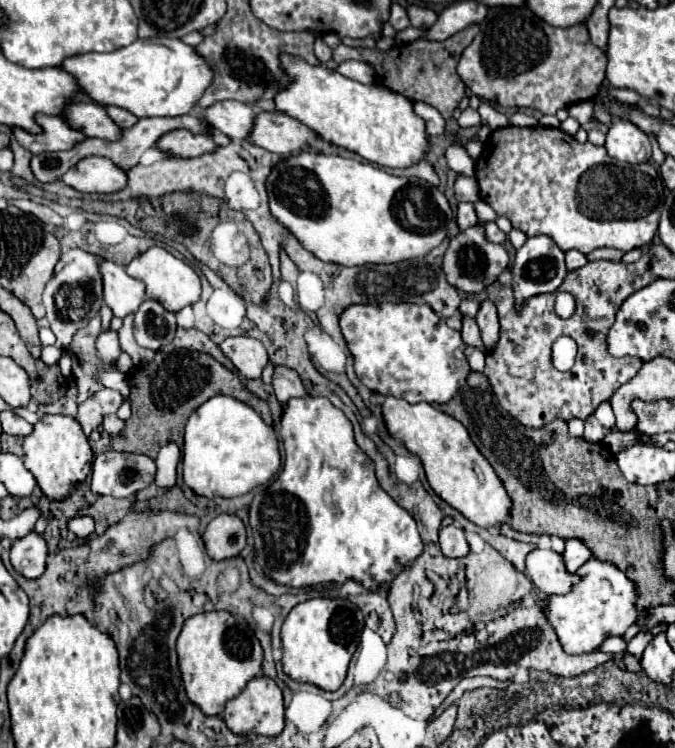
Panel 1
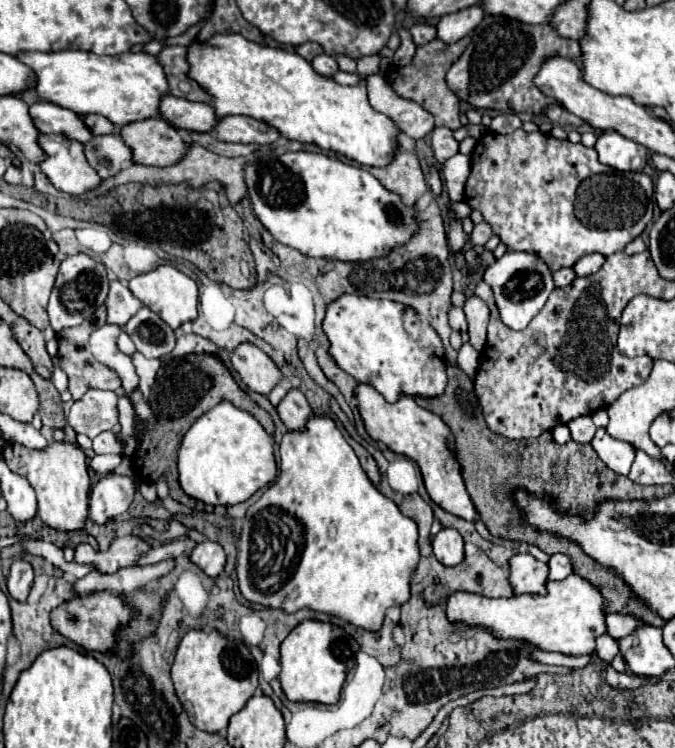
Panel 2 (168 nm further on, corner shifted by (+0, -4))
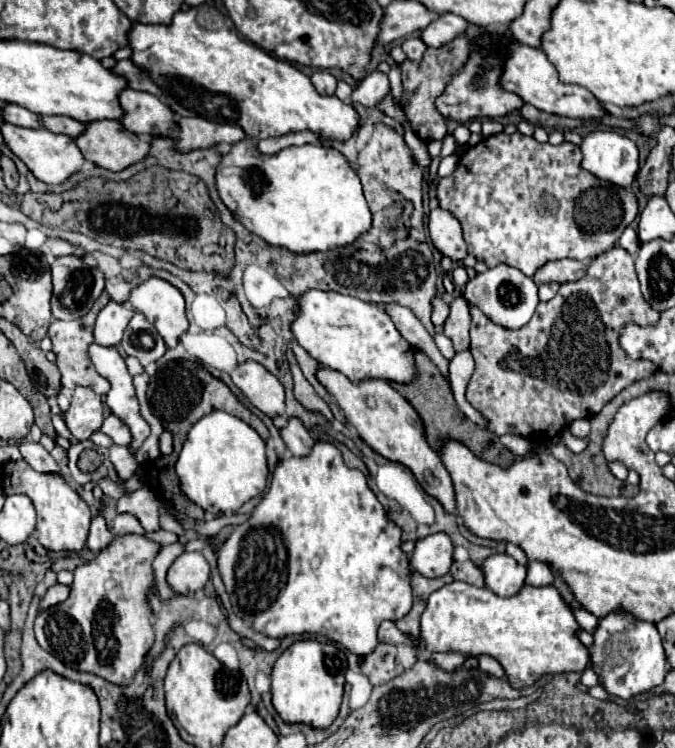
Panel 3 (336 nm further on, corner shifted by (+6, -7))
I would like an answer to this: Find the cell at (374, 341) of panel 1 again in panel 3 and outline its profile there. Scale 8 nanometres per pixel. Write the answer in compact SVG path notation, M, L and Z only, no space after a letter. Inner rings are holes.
M311 289L301 297L299 307L301 315L293 321L293 335L323 367L347 375L353 383L367 379L413 383L417 377L417 365L413 359L415 347L401 339L401 333L393 327L393 319L389 319L377 303L365 303L337 291Z

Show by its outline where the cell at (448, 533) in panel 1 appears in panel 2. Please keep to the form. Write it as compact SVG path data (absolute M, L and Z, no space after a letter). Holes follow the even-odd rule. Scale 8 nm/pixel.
M441 528L431 540L433 554L443 566L457 566L463 562L463 538L455 528Z

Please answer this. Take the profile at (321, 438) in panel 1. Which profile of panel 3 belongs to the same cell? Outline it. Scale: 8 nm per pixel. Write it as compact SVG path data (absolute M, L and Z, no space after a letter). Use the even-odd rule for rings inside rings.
M317 441L311 447L309 455L305 455L305 457L293 455L293 457L277 461L269 491L259 501L259 505L255 505L249 519L245 523L237 525L233 529L233 533L229 535L229 539L223 543L223 549L219 551L219 557L217 557L217 567L219 567L221 579L225 583L229 599L231 599L231 611L239 617L253 619L253 625L257 631L261 631L269 637L277 637L277 639L281 639L285 635L293 635L293 633L319 633L319 635L329 637L331 641L345 645L351 653L371 653L379 643L377 641L377 629L379 629L381 621L385 621L385 619L397 621L397 619L405 617L411 609L411 583L409 583L411 571L409 571L407 555L401 549L401 543L403 543L401 533L403 531L393 521L389 521L383 505L377 501L373 491L367 487L365 475L357 469L349 469L343 463L341 451L333 443Z

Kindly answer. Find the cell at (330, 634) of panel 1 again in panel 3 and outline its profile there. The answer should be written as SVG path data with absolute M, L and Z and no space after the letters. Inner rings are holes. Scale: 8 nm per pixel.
M303 639L289 645L273 665L273 707L285 723L307 723L325 729L333 723L341 707L345 685L347 657L335 643L321 643L317 639Z

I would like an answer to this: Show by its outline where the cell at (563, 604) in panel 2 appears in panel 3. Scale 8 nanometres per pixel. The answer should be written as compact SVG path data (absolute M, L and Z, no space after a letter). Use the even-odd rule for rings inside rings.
M449 583L435 591L425 607L425 613L421 615L421 637L413 639L399 629L395 629L393 621L385 621L379 627L379 641L385 643L409 643L417 649L427 651L463 651L469 655L481 655L487 653L495 657L503 667L505 675L509 677L513 687L525 687L531 685L535 679L539 679L545 673L565 673L565 671L583 671L589 663L589 649L581 645L579 641L579 623L571 611L571 607L565 603L561 593L555 589L555 585L549 587L531 587L525 585L515 597L499 597L489 589L479 589L469 583Z

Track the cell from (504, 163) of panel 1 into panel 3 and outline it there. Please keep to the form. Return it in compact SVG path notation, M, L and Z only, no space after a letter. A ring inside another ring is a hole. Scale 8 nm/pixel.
M499 133L499 135L491 135L483 141L479 141L475 147L469 147L461 157L459 157L459 165L457 169L453 171L453 175L449 177L443 177L439 179L439 187L437 187L437 199L439 199L439 205L447 211L451 211L461 227L463 227L463 237L465 237L465 243L467 243L467 249L471 255L475 255L479 261L485 261L487 267L495 267L499 263L507 263L507 265L513 265L517 269L521 269L525 275L535 275L537 269L541 269L545 263L549 261L555 261L555 259L577 259L577 261L587 261L587 259L595 259L597 255L605 253L607 249L615 247L617 239L621 237L621 231L625 231L625 227L629 227L635 217L639 215L639 203L637 203L637 195L627 189L627 187L617 187L613 183L605 183L603 179L597 179L593 173L585 171L581 167L581 149L573 143L561 143L561 145L551 145L551 143L539 143L535 141L533 137L527 137L523 133L513 133L513 135L507 135L507 133Z

